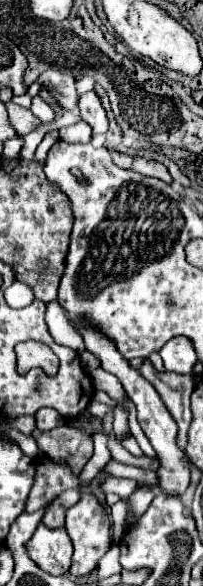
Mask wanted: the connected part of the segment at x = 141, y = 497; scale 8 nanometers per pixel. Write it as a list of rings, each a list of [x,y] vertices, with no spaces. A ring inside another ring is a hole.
[[[144,489],[136,490],[129,498],[130,509],[136,517],[141,516],[149,507],[152,499],[160,493],[160,489]]]

